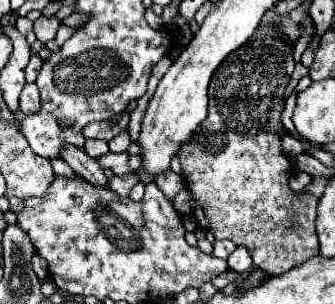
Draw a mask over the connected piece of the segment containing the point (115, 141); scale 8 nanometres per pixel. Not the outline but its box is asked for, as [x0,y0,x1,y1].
[109,129,131,153]

